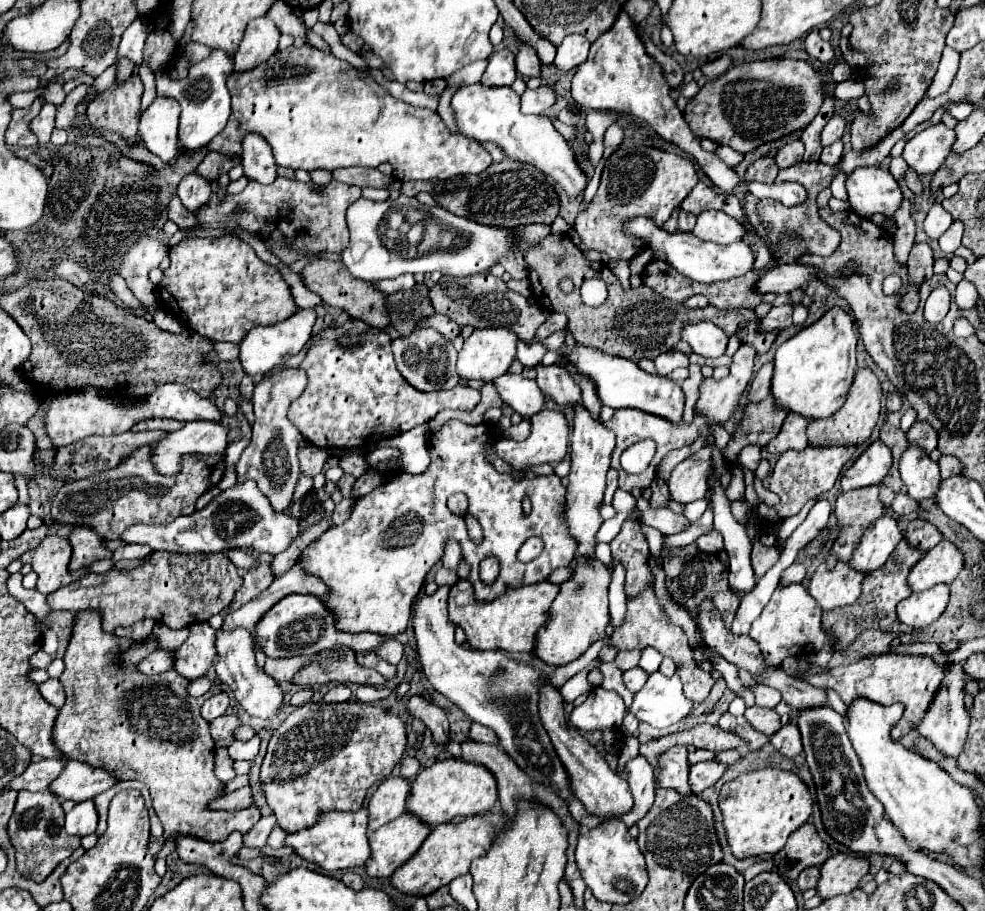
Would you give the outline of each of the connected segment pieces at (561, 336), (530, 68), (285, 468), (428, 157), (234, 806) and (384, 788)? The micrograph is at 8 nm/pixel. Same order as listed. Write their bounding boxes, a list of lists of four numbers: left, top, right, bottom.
[[542,328,567,352],[515,40,539,76],[235,368,307,512],[207,44,491,182],[209,786,251,810],[367,778,411,832]]

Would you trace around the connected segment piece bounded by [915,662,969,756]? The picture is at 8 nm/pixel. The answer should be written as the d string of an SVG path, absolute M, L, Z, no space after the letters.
M951 664L941 686L937 688L931 706L927 708L923 720L917 724L917 732L919 736L931 740L935 744L937 750L941 750L947 756L959 756L959 752L963 750L963 744L967 740L967 728L969 728L969 714L965 710L963 698L965 698L965 686L967 686L967 678L963 674L963 664Z

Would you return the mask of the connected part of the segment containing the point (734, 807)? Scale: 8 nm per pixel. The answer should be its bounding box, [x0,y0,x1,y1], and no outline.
[719,768,813,858]

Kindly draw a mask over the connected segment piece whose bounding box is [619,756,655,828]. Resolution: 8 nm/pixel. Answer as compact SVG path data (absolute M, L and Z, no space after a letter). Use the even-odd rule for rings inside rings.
M635 756L633 760L627 762L627 776L629 776L629 786L631 786L635 804L619 820L627 828L631 828L649 812L649 808L655 800L655 782L653 782L651 766L647 764L647 760L643 760L643 756Z

